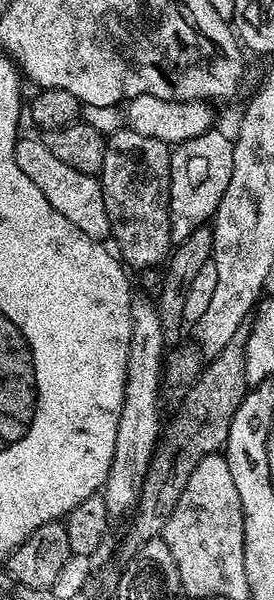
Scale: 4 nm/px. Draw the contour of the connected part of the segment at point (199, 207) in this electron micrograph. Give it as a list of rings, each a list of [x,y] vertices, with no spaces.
[[[214,128],[208,130],[206,134],[195,136],[186,142],[178,142],[172,147],[169,159],[171,160],[171,188],[169,189],[169,223],[171,224],[171,236],[174,243],[187,240],[187,236],[191,236],[191,232],[195,232],[200,226],[206,225],[216,215],[219,204],[223,200],[223,192],[227,192],[227,184],[231,180],[231,168],[233,167],[233,142],[225,134],[220,134],[220,129]]]

